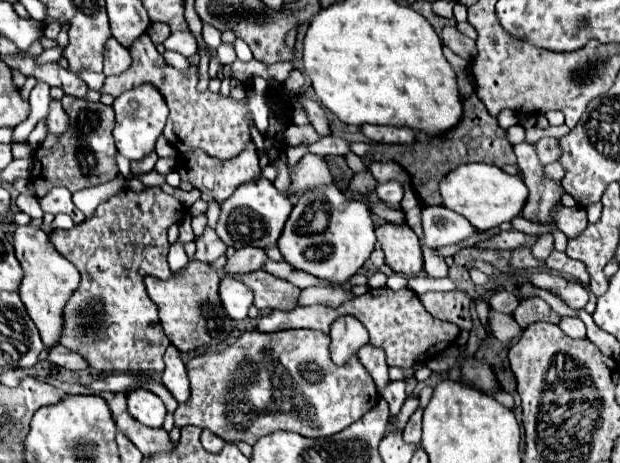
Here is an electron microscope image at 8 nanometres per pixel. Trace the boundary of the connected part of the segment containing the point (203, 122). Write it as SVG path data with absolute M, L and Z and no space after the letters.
M141 34L131 46L131 66L117 76L107 76L105 86L103 86L103 94L109 92L113 96L119 96L123 90L129 90L137 84L143 82L151 82L153 86L157 86L169 106L169 120L165 126L163 136L179 150L193 150L193 148L203 148L205 152L209 152L211 156L217 156L219 160L231 160L233 156L237 156L241 152L241 148L245 148L247 140L251 140L251 132L249 132L249 124L245 120L245 116L249 114L249 110L245 108L243 102L233 102L229 96L223 98L221 94L211 94L207 92L197 92L197 68L191 66L191 70L187 72L179 72L173 66L169 66L165 62L165 58L161 56L161 52L157 52L157 46L153 44L153 40L149 38L149 34Z

